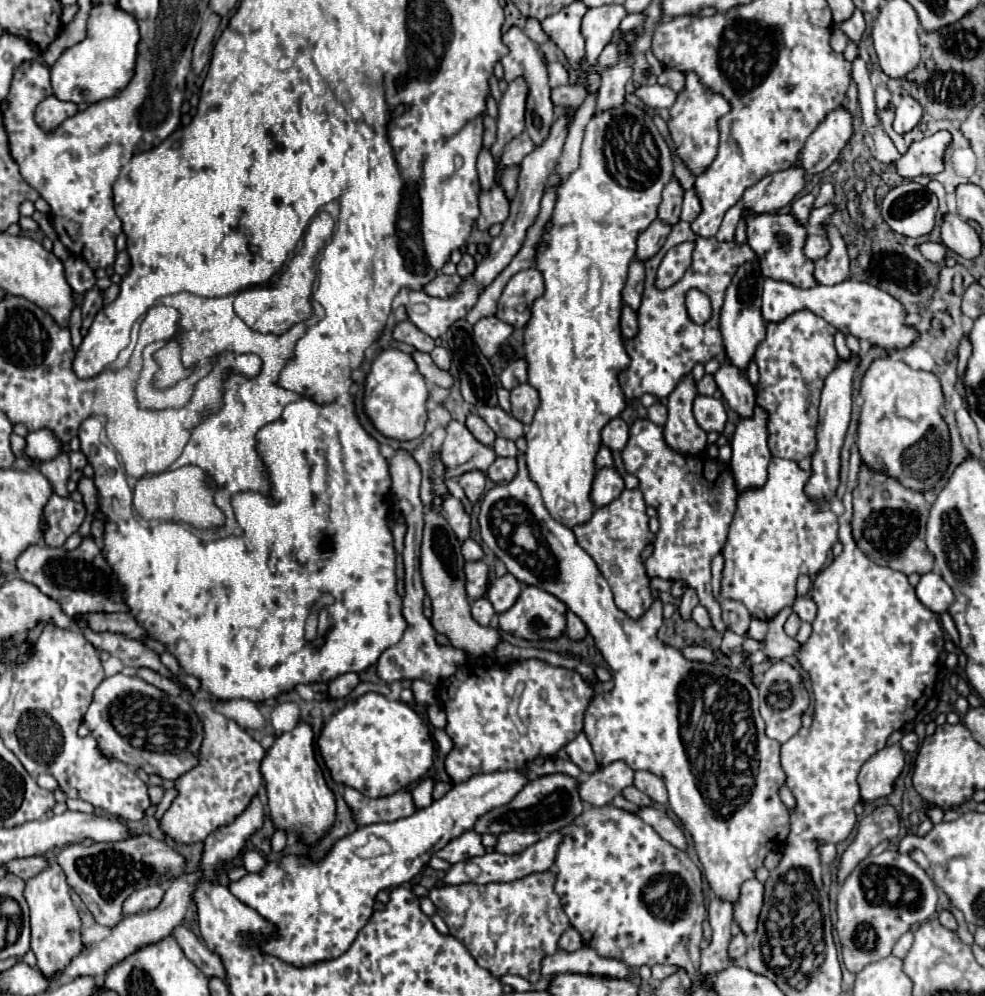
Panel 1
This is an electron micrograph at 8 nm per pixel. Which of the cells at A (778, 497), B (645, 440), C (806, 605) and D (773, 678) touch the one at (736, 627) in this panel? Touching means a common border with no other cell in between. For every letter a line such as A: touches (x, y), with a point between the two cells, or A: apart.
A: touches (739, 602)
B: touches (720, 616)
C: apart
D: apart

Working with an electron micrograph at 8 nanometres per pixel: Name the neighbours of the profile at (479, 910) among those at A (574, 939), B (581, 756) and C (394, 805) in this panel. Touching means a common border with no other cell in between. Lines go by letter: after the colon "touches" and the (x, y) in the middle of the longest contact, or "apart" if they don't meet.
A: touches (561, 935)
B: apart
C: apart

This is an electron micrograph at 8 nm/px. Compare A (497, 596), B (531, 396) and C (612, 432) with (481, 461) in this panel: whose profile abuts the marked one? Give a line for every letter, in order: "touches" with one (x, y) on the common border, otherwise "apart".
A: apart
B: apart
C: apart

